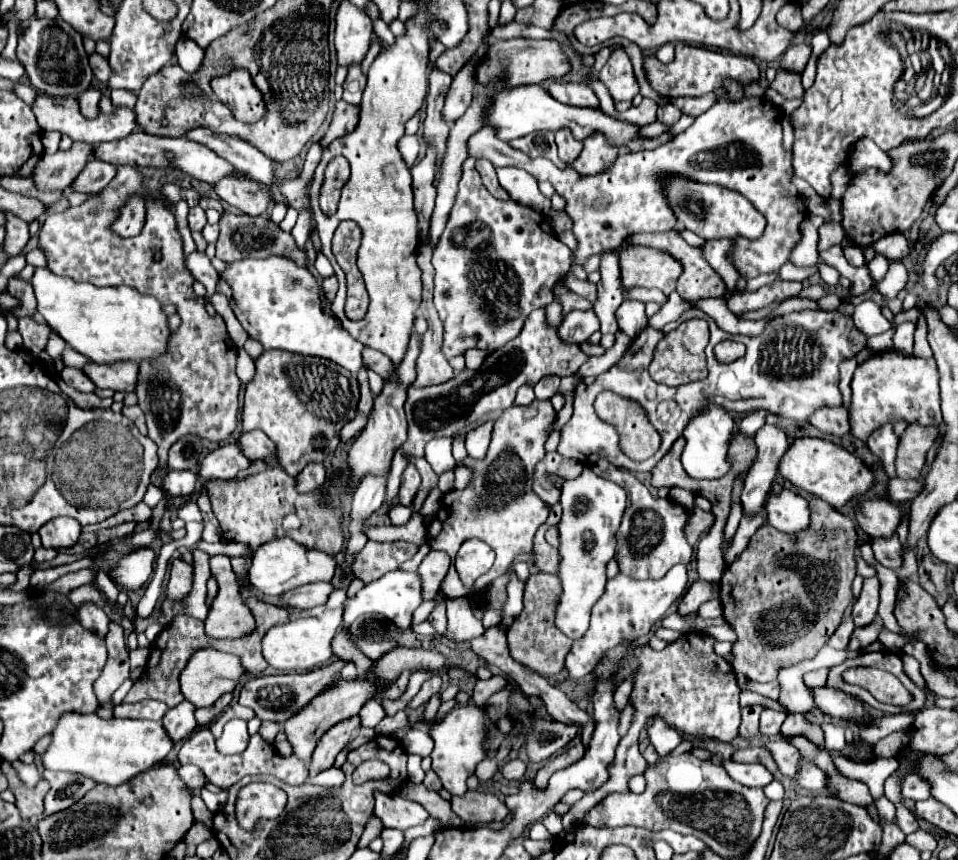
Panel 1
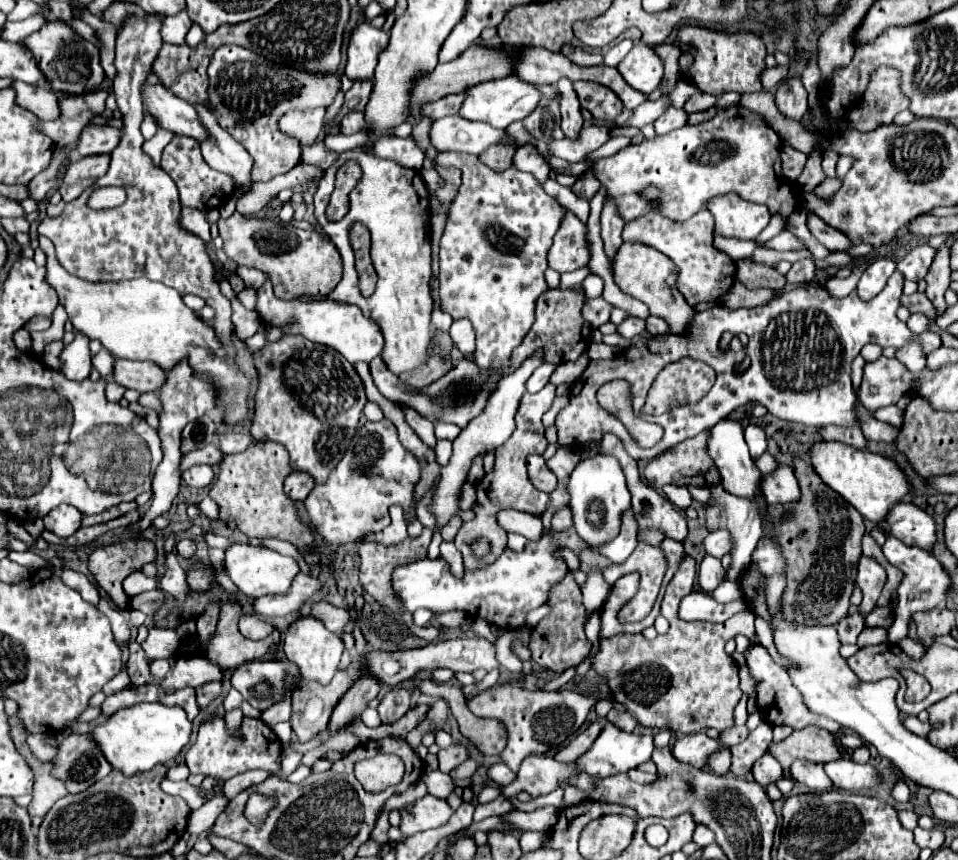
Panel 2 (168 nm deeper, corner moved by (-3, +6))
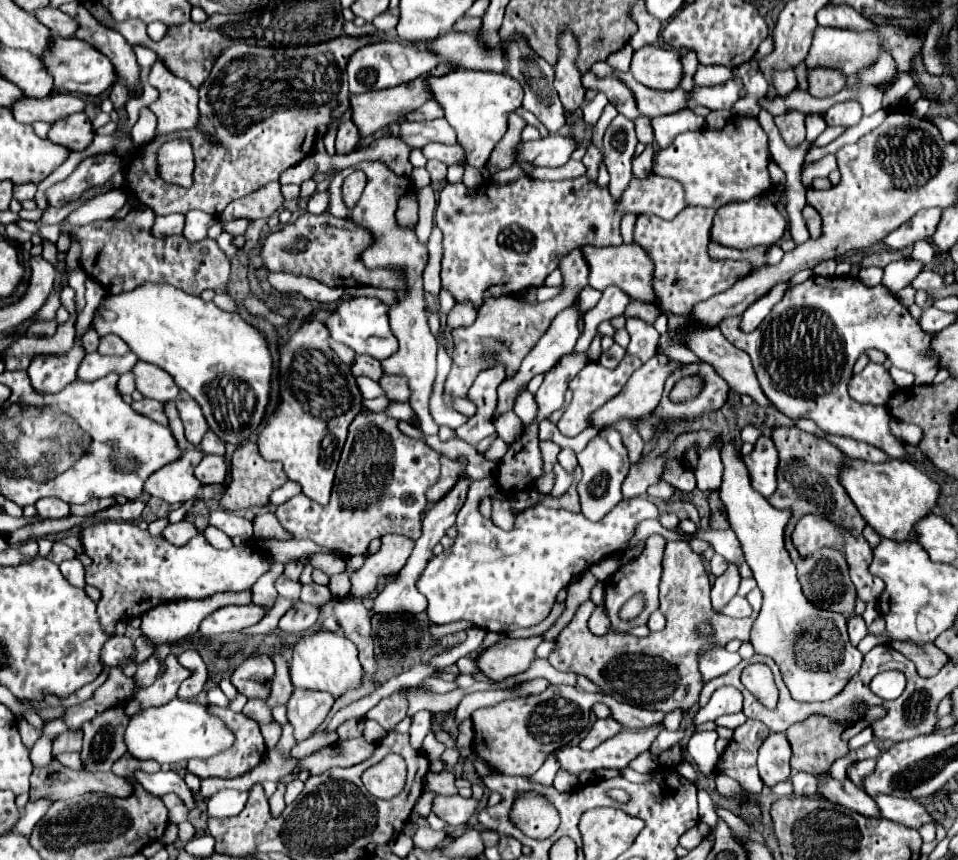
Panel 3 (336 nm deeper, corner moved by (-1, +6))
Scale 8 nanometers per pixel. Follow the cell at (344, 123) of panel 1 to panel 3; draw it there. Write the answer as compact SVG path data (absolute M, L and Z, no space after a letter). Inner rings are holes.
M345 120L339 124L337 130L337 154L347 154L353 150L353 146L361 140L359 130L355 128L353 120Z

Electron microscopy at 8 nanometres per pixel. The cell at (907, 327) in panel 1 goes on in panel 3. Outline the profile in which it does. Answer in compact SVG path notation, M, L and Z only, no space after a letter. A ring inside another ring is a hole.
M893 366L889 372L891 372L891 378L893 378L893 382L895 382L897 386L907 388L907 386L911 386L911 384L913 384L913 374L911 374L911 372L899 370L899 368L895 368L895 366Z

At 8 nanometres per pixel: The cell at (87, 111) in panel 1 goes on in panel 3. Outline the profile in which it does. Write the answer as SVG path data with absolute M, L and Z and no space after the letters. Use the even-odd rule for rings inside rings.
M53 94L45 96L43 100L27 100L21 98L13 104L13 116L17 122L33 124L33 122L47 122L53 124L55 120L63 120L69 114L83 112L85 102L73 94Z

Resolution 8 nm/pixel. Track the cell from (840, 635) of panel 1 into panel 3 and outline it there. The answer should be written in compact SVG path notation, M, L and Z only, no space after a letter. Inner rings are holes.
M857 614L849 616L849 618L847 618L847 632L849 632L849 640L851 640L851 644L857 646L859 640L867 634L867 626L865 626L863 618L857 616Z

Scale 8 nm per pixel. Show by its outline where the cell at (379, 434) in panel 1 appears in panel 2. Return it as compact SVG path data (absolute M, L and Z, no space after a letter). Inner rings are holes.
M387 418L379 422L365 422L365 426L359 430L359 436L361 438L353 438L349 442L343 460L331 472L329 480L321 486L315 486L303 502L311 528L327 544L351 544L367 532L383 530L391 524L391 504L403 506L403 518L407 524L415 518L413 490L421 476L419 460L401 446L397 428Z

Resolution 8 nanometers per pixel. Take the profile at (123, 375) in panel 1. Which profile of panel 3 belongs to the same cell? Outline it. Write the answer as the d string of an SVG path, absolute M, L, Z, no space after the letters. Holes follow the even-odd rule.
M139 360L131 372L135 374L137 390L145 398L153 398L157 402L167 402L167 400L177 398L177 394L179 394L177 384L173 382L171 374L163 372L159 366Z

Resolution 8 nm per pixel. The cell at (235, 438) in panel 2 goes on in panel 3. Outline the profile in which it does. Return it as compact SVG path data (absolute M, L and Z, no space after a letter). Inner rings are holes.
M208 430L205 436L203 436L201 450L203 450L205 454L225 456L225 444L223 444L223 440L219 440L219 436L215 436L211 430Z

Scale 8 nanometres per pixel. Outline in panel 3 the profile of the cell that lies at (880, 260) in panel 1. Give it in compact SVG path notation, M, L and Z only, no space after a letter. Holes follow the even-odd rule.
M877 266L863 268L857 278L859 278L863 284L867 284L867 286L877 286L877 284L881 284L881 280L883 280L883 268L877 268Z

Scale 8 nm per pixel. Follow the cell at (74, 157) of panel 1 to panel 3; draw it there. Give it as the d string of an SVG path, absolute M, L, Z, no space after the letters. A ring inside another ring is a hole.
M21 184L21 186L15 186L13 196L15 196L19 202L23 202L23 200L33 198L35 192L37 192L37 184Z

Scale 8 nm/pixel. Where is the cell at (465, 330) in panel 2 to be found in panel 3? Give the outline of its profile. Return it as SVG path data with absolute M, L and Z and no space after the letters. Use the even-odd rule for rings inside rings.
M455 304L453 310L447 314L447 324L451 330L455 328L469 328L475 322L477 310L471 304Z

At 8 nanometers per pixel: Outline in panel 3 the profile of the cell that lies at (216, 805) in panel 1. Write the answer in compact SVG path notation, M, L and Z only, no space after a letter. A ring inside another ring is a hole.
M317 730L311 738L307 738L307 740L299 742L299 744L295 744L289 754L295 756L297 760L301 760L301 758L305 758L305 756L309 756L309 754L315 754L315 752L319 752L319 750L323 750L323 748L335 744L337 740L339 740L337 730Z

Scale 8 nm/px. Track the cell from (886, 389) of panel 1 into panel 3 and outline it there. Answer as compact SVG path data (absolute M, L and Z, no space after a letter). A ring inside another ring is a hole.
M869 362L861 374L855 374L849 382L849 394L857 402L873 404L873 406L887 406L887 400L897 390L895 382L891 380L887 368L883 364Z

